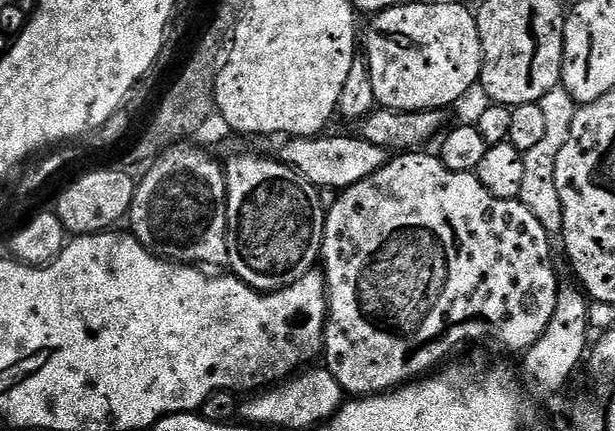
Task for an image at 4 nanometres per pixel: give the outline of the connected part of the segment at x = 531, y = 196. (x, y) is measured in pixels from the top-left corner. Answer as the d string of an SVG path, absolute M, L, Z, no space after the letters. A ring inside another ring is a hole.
M561 85L544 95L540 104L543 117L547 120L547 133L543 141L539 141L539 145L523 152L525 160L520 201L527 205L527 209L531 209L531 214L539 220L539 225L543 225L545 231L557 233L563 225L563 201L559 201L559 189L555 189L555 161L559 157L559 149L563 149L563 145L567 143L567 137L571 133L571 121L579 105Z

